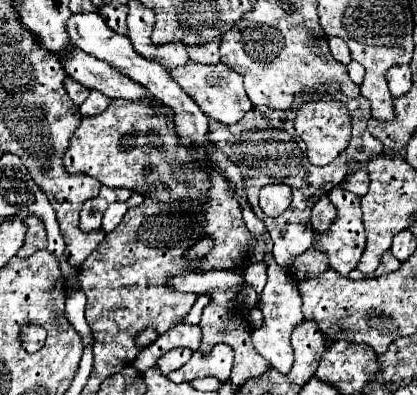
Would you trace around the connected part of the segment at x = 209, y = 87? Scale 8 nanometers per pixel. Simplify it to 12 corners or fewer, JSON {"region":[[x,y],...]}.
{"region":[[223,63],[171,75],[207,117],[237,123],[253,107]]}

